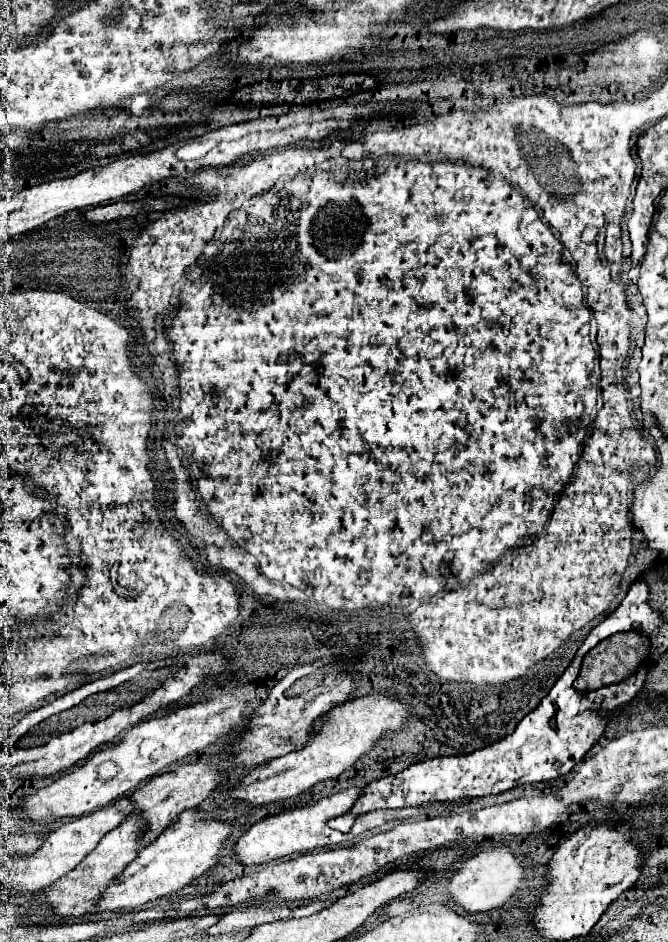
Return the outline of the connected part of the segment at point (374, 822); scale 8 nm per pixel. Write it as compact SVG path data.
M370 811L370 813L364 813L364 815L358 815L348 837L356 837L356 835L362 835L370 829L376 829L376 827L382 827L384 823L388 821L382 821L382 811Z

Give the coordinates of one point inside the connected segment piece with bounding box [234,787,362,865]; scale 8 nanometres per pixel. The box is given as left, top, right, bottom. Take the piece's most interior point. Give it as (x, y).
(304, 829)

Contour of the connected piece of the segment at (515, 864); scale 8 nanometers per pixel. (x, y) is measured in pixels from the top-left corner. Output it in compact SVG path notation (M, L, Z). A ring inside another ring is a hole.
M496 847L470 857L464 867L448 881L448 893L454 897L458 909L462 909L464 913L474 913L504 905L512 899L512 893L516 893L524 883L526 867L522 865L522 859L512 853L510 847Z

